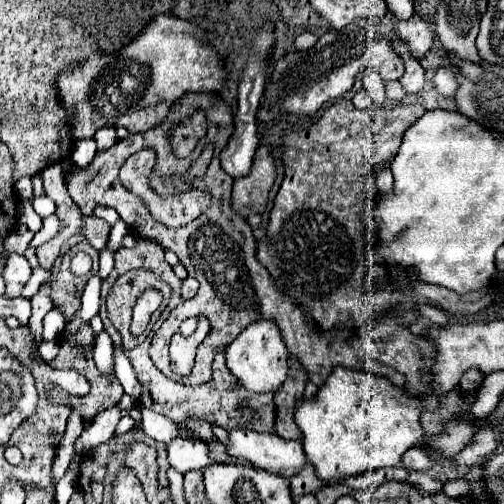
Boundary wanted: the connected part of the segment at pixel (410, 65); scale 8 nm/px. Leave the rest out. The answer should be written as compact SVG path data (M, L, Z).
M394 37L392 38L392 45L404 61L405 71L402 79L400 79L400 83L404 85L404 91L408 95L418 93L424 87L424 75L426 75L426 71L424 71L419 61L416 61L410 55L408 48L397 39L394 39Z

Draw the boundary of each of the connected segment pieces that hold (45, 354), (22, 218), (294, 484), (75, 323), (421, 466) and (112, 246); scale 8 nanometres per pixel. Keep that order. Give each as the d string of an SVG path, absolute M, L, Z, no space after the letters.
M52 339L52 341L42 341L40 343L40 357L50 363L56 355L58 355L58 347L60 347L60 339Z
M22 200L17 215L17 221L26 225L30 231L36 234L42 227L43 218L35 212L30 201Z
M306 465L298 475L294 475L290 479L290 489L292 489L292 497L294 499L298 499L302 495L308 495L308 493L316 493L324 485L326 483L316 475L312 465Z
M94 275L88 279L84 291L82 291L82 305L72 320L68 323L67 328L75 333L78 327L82 327L82 323L90 323L90 319L94 315L98 315L100 311L100 275Z
M422 443L422 447L418 449L408 449L402 457L402 467L406 469L414 469L414 471L428 471L432 467L432 461L426 457L426 447Z
M119 219L111 227L110 235L107 242L107 249L112 253L118 251L122 247L122 240L128 234L127 232L127 225L121 219Z

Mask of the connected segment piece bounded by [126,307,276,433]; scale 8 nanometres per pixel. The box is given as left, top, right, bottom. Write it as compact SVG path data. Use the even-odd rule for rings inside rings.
M167 307L144 343L138 345L136 349L128 351L128 355L126 355L136 371L140 385L144 387L142 395L140 395L140 405L172 419L174 423L182 423L184 419L192 419L196 415L196 417L208 417L210 421L216 421L220 427L224 427L228 431L230 429L248 429L248 427L250 427L250 431L258 431L258 433L272 431L274 429L274 415L276 415L272 393L244 393L238 379L234 379L234 375L226 367L224 349L216 351L216 355L214 355L212 379L198 385L198 387L192 387L192 385L188 387L188 385L170 380L157 369L153 361L148 359L148 345L151 344L154 332L162 325L165 317L167 318ZM148 381L150 381L150 389L148 389Z

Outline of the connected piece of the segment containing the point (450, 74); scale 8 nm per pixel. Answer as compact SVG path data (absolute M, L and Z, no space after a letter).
M454 65L438 69L438 73L434 75L434 85L442 97L446 97L446 99L454 97L456 89L458 89L458 75L460 75L460 69Z

